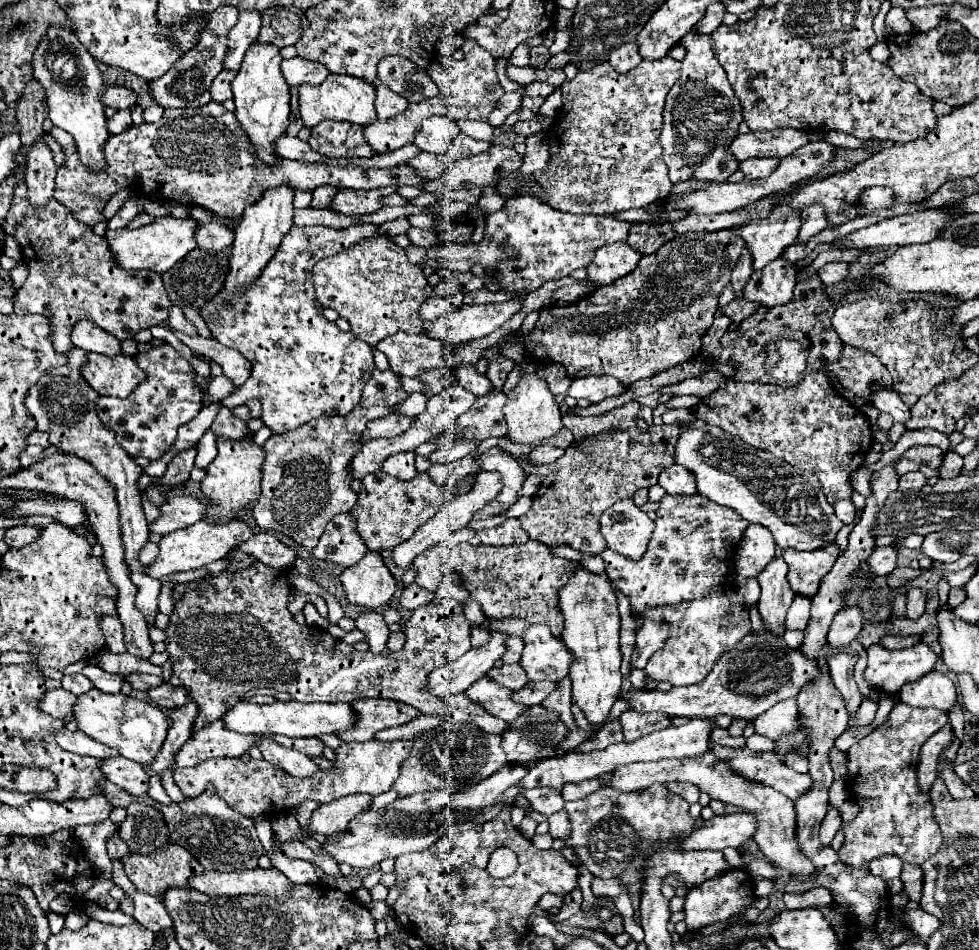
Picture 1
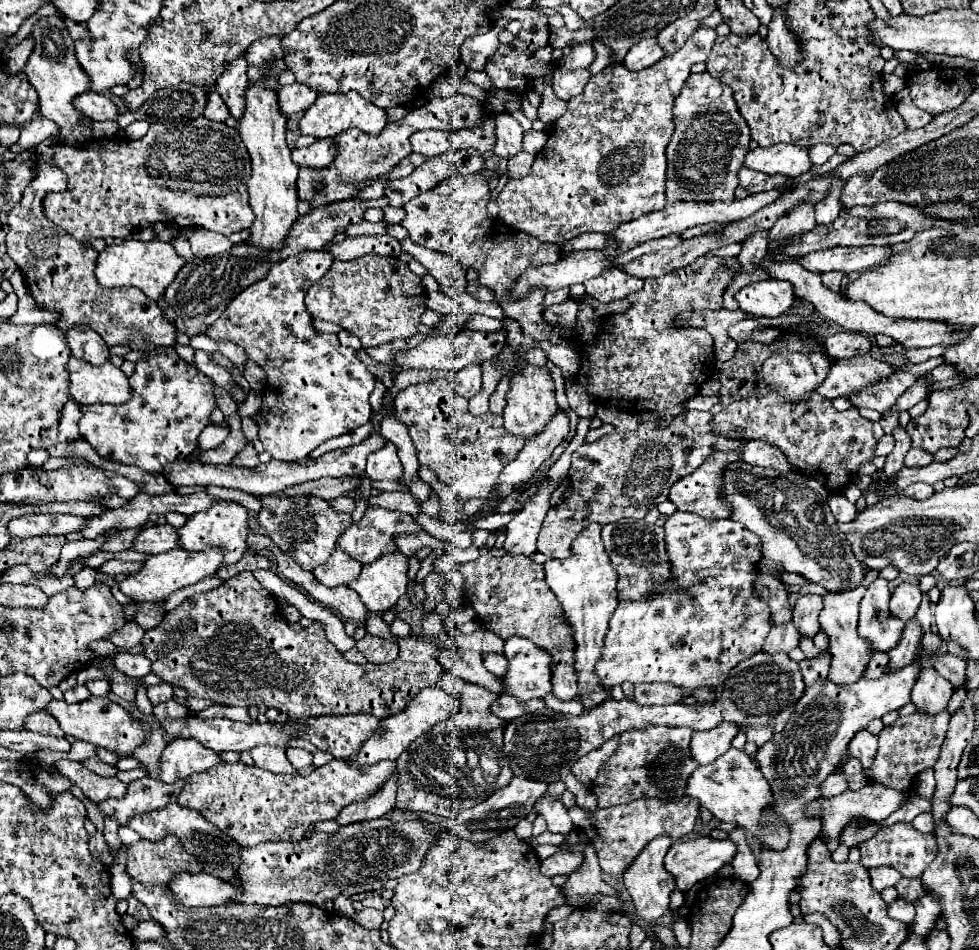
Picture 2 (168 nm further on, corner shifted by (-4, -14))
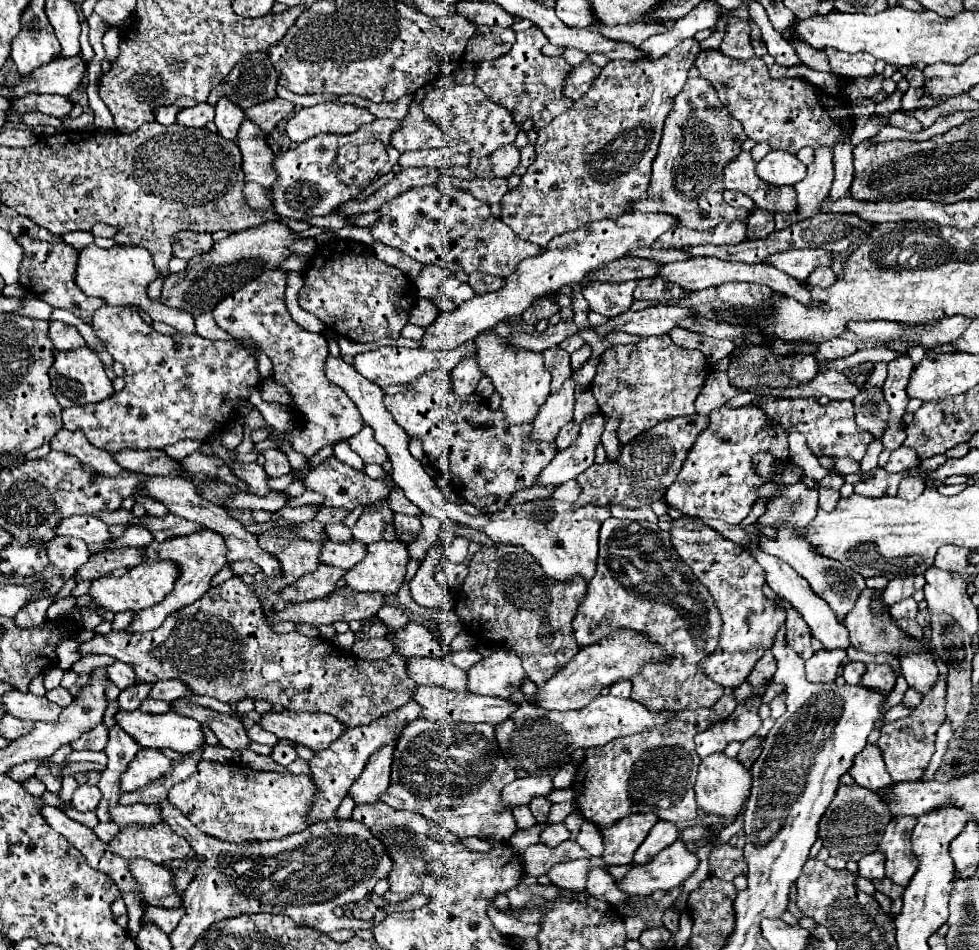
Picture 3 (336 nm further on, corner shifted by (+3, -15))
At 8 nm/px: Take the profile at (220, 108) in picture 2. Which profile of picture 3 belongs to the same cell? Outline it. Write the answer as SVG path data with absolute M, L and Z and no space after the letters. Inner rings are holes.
M197 104L197 106L193 106L193 108L185 108L185 110L181 110L179 114L177 114L177 124L181 124L181 126L187 126L187 128L201 128L201 126L205 126L207 122L211 122L213 120L213 116L215 116L215 110L213 110L213 106L209 106L209 104Z

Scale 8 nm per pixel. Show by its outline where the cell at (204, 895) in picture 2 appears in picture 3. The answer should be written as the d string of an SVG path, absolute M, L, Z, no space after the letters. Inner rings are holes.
M145 858L129 860L129 872L137 880L141 888L141 900L145 906L159 906L159 908L177 908L183 904L183 898L175 894L171 886L171 872L163 866L157 866Z

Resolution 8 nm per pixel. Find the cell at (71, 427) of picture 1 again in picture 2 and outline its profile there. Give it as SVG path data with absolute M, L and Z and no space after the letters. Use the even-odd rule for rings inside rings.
M72 397L62 407L62 411L60 411L60 423L58 423L58 441L60 443L72 441L72 439L80 439L80 431L78 431L80 411L82 411L80 403L74 403Z

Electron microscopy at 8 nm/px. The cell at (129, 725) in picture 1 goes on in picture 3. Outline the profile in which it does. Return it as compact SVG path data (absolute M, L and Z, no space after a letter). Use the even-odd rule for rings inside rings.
M13 690L5 694L3 698L5 712L19 718L19 720L31 720L31 722L57 722L57 716L61 708L53 702L49 702L45 696L35 696L31 692L19 692Z

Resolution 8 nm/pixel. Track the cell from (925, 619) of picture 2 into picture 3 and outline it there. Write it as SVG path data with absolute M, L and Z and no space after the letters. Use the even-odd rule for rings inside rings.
M905 598L893 606L893 620L901 618L915 618L917 616L917 602L913 598Z

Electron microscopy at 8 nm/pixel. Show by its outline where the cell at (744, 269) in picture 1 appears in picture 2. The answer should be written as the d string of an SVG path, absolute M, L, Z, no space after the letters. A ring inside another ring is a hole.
M760 231L756 235L750 235L744 243L742 243L742 251L738 255L738 263L742 267L744 273L752 273L754 269L760 267L762 259L768 253L768 239L766 239L768 231Z

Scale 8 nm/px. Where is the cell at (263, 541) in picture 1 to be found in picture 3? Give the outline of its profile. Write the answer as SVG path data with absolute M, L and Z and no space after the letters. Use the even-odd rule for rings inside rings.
M239 560L239 562L233 562L233 564L231 564L231 570L233 570L237 576L241 576L241 574L257 574L257 572L261 572L261 568L259 568L257 564L253 564L251 560Z

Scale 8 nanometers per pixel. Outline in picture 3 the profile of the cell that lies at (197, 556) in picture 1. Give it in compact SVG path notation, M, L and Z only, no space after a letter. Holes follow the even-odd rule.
M151 562L151 564L139 564L135 568L131 568L125 576L115 578L115 576L105 576L105 578L97 578L91 582L89 588L89 596L95 602L97 608L109 610L113 614L117 612L139 612L143 608L149 608L157 602L161 602L171 590L173 584L177 580L179 568L173 562Z

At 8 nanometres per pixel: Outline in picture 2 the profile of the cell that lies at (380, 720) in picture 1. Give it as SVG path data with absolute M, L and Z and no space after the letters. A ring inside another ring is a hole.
M326 715L326 717L310 717L310 719L300 719L298 723L308 723L308 731L302 735L302 739L312 741L320 751L332 753L336 759L350 759L360 751L364 739L368 735L376 735L380 731L380 719L374 715Z

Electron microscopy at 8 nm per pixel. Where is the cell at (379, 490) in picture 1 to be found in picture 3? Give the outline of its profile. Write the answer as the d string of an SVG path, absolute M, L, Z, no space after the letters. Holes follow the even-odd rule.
M351 540L349 544L347 542L323 542L319 562L337 566L343 570L351 570L357 562L365 558L365 552L367 552L367 546L355 540Z

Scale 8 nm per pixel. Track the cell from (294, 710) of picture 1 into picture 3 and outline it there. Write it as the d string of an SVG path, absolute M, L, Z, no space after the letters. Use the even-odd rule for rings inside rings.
M119 710L115 714L115 722L117 726L121 726L141 748L171 748L175 752L191 752L195 748L199 748L201 744L205 744L203 738L203 730L201 724L193 718L185 718L185 716L177 716L175 712L167 712L167 714L143 714L141 710Z

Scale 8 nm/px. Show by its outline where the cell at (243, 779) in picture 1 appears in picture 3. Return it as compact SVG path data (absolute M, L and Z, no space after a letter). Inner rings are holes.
M201 760L195 774L169 790L167 800L205 834L227 842L247 842L279 840L301 832L309 826L305 816L311 808L313 794L313 780L307 774L257 772L245 764Z

